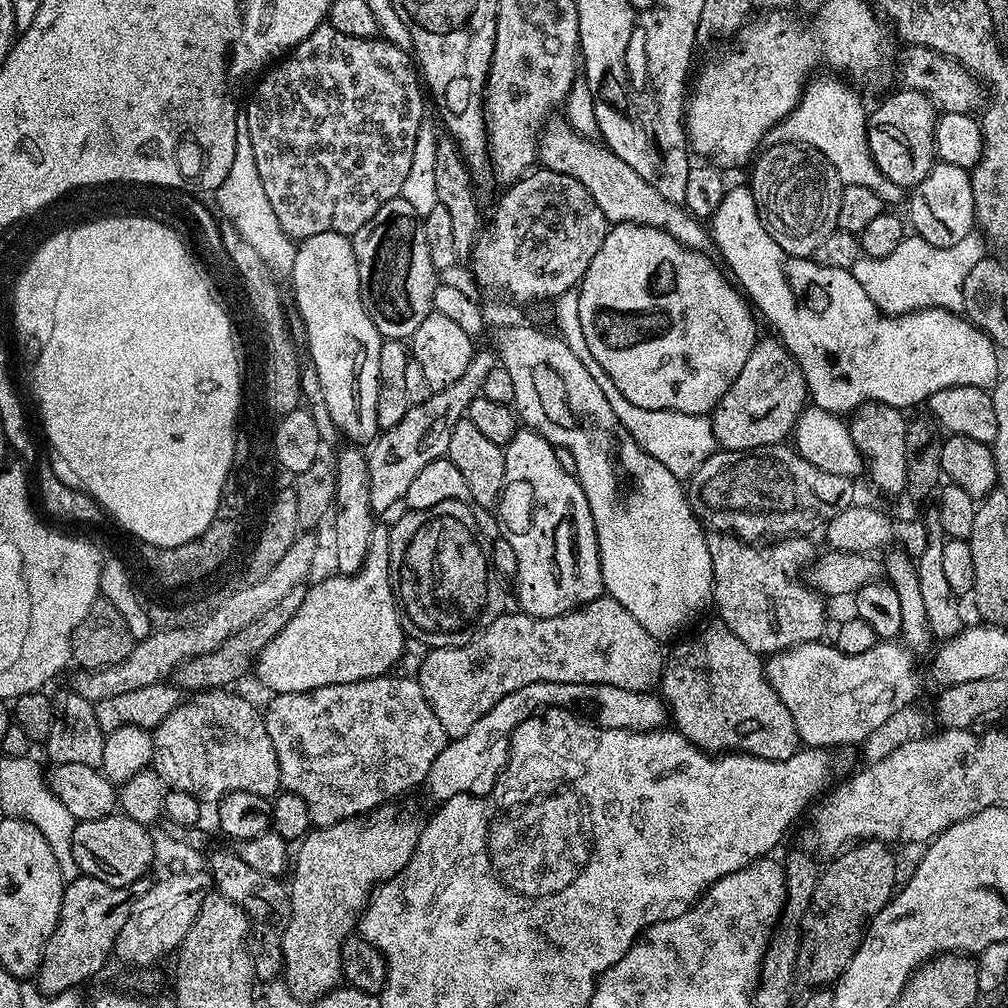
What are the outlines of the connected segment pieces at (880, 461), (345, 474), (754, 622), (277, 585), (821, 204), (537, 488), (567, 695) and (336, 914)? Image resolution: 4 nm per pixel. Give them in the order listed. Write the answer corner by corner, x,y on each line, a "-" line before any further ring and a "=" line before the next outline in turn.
869,402
860,405
850,416
852,437
857,448
864,453
868,461
866,476
880,492
888,496
903,493
908,486
908,467
906,466
906,434
908,433
909,417
901,409
=
351,447
342,449
334,456
336,502
330,525
332,524
332,552
336,555
335,571
342,576
354,576
364,565
366,554
370,550
370,534
378,526
377,521
372,521
374,513
370,506
368,457
359,447
=
713,531
708,536
714,608
716,604
719,619
734,630
750,650
775,654
823,637
820,635
828,620
824,613
825,597
805,581
805,585
800,581
800,571
803,568
805,571
814,559
808,540
811,539
807,535
797,534
757,546
723,532
=
297,535
290,550
282,554
282,562
274,567
264,584
249,588
247,592
240,592
240,595
235,596
224,609
216,612
206,622
184,625
181,628
153,630
145,640
133,643
128,657
118,662
116,667
77,671
75,692
93,702
102,698
114,698
114,694
127,694
129,690
142,690
142,686
167,681
182,662
193,660
202,654
210,654
210,650
222,646
222,642
238,634
242,626
250,626
250,622
254,622
258,614
270,610
274,602
282,602
282,598
286,598
286,594
290,594
296,584
304,584
307,581
308,567
316,556
316,540
312,536
315,535
=
772,144
767,148
769,149
766,152
761,151
755,157
754,165
756,164
756,169
753,170
752,181
750,181
750,187
754,194
754,202
760,215
760,221
765,224
768,233
774,238
774,242
778,242
778,246
782,246
782,250
786,250
786,254
811,257
818,250
818,246
822,246
822,242
826,242
826,238
830,238
830,234
837,231
838,206
842,206
842,194
844,193
845,185
842,182
842,178
838,178
838,170
834,170
834,166
830,166
827,158
810,146
806,146
805,144
=
520,430
514,439
504,448
504,461
506,462
506,474
504,475
504,493
500,496
498,505
498,519
500,522
500,536
506,542
510,542
510,547
514,554
518,554
518,570
514,577
516,583
516,600
519,611
525,612
527,616
536,618
554,618
567,612
572,612
576,608
583,608
591,600
597,600
599,596
605,595
604,583
602,582
602,570
600,569
600,551
596,541
596,531
592,521
592,511
586,502
586,494
582,490
580,483
576,481
575,475
569,469
562,466
556,457
557,449
545,436
531,430
=
534,682
530,686
522,686
522,690
514,690
514,694
506,694
502,702
498,702
466,734
449,739
448,745
434,758
434,766
430,766
430,774
426,781
426,789
436,802
454,798
463,792
471,793
479,780
487,781
493,775
492,759
496,756
496,747
511,737
512,731
523,720
537,715
541,710
553,706
576,706
587,700
596,703
595,723
601,728
621,728
631,732
655,732
665,727
664,719
670,716
665,701
652,692
635,692
622,690
618,686
605,684
563,684
562,682
=
389,802
379,808
373,808
366,818
343,820
334,826
325,828
313,827
299,841
300,853
295,853
294,863
290,868
290,914
284,925
282,950
284,951
284,971
282,980
292,987
296,996
315,1002
328,995
341,983
342,954
340,944
346,937
353,935
361,914
368,904
368,897
376,891
384,881
394,878
410,862
414,850
418,846
418,838
422,827
422,816
410,809
395,808

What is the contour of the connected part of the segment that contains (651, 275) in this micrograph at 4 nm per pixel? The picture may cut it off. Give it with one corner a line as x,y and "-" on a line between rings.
618,224
609,227
598,254
594,254
594,262
590,262
586,274
580,279
578,314
582,322
582,334
586,338
586,346
590,346
590,354
594,354
598,366
602,366
606,374
610,374
614,386
622,390
626,402
634,402
634,406
642,406
642,410
670,410
691,416
708,416
730,390
730,386
734,386
734,378
742,374
742,366
746,366
746,358
750,358
750,350
754,350
758,333
756,333
757,317
754,315
753,305
745,299
741,289
723,271
720,273
716,269
715,262
704,255
708,254
694,248
687,248
661,228
651,228
645,224

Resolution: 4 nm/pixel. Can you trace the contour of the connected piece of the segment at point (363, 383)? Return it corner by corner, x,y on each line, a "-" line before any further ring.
327,232
299,241
290,283
329,418
336,423
338,431
353,436
357,445
375,441
380,381
378,354
382,337
360,300
358,262
351,239

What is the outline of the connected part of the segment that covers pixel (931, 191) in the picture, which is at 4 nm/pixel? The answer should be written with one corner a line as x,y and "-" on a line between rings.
937,163
930,170
930,174
926,174
926,178
922,178
922,182
911,189
910,202
908,212
912,215
912,224
915,235
921,236
930,242
931,246
948,247
956,242
966,238
974,232
977,227
976,207
974,206
974,190
972,189
972,177
969,169
959,168
958,166
950,166
949,164

